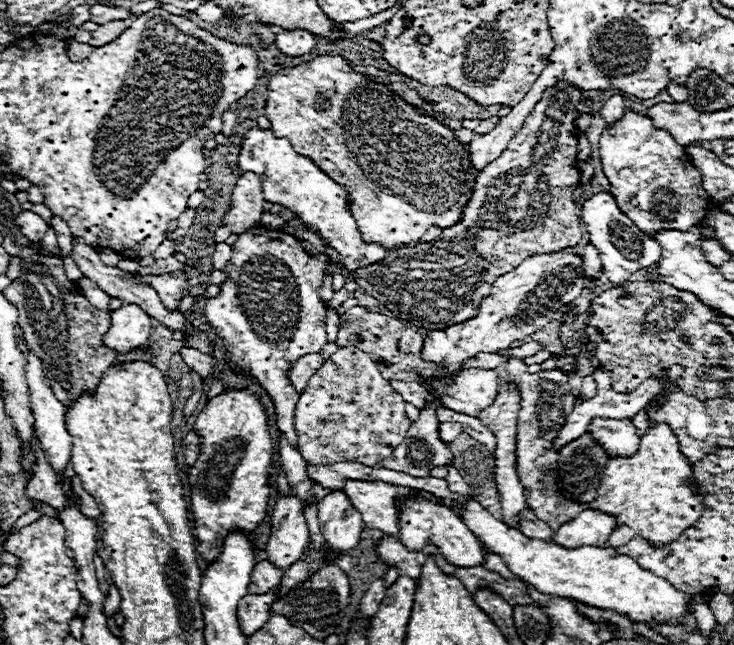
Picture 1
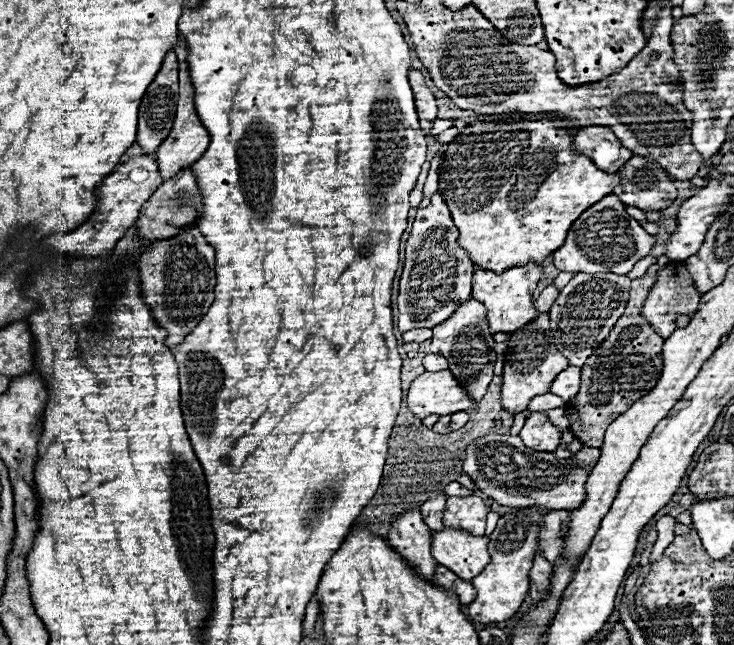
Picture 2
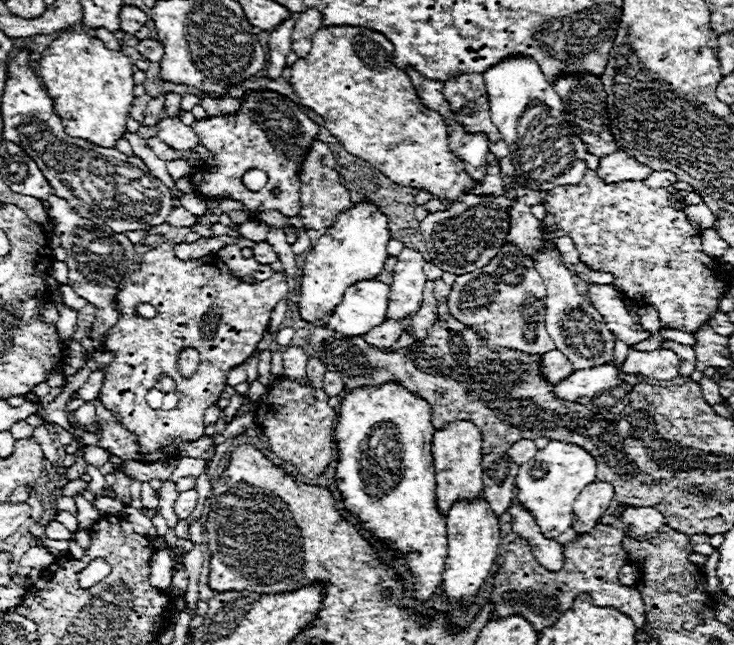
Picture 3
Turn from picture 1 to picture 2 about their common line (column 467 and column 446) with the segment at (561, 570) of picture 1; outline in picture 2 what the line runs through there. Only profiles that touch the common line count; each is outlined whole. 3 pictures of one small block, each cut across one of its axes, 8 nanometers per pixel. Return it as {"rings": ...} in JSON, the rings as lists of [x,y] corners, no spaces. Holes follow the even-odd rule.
{"rings":[[[474,494],[450,496],[444,508],[444,526],[462,526],[464,530],[470,530],[470,534],[484,536],[486,514],[488,508],[484,506],[482,498]]]}

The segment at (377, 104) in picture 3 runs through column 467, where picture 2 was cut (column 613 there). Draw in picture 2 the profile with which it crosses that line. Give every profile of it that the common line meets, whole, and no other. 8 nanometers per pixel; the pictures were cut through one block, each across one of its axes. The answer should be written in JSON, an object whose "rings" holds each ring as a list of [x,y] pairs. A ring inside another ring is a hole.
{"rings":[[[504,118],[504,120],[496,120],[496,122],[472,122],[468,124],[444,150],[444,160],[440,166],[440,194],[446,200],[446,206],[450,210],[450,216],[456,224],[456,228],[460,230],[460,238],[458,244],[468,250],[472,262],[482,268],[482,270],[492,270],[496,274],[502,274],[508,268],[514,266],[524,266],[530,258],[536,260],[538,264],[542,264],[546,260],[546,256],[550,256],[558,246],[562,246],[564,238],[566,238],[566,230],[570,230],[570,222],[574,222],[574,218],[578,218],[578,214],[582,214],[582,210],[590,208],[594,202],[600,202],[606,194],[612,194],[614,188],[620,182],[620,174],[608,174],[602,172],[594,166],[594,162],[590,158],[586,158],[584,154],[578,154],[572,150],[574,144],[574,136],[570,132],[570,128],[558,128],[556,124],[558,120],[550,120],[550,118],[542,118],[542,120],[512,120],[512,118]]]}

